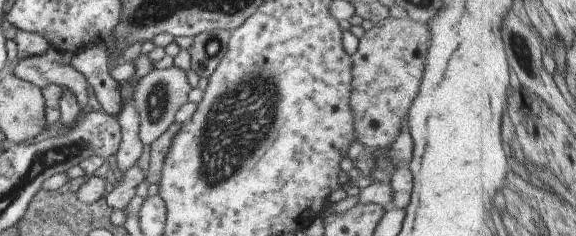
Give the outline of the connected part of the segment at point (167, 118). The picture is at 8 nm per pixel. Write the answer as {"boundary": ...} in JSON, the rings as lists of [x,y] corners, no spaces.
{"boundary":[[[173,65],[164,69],[153,67],[147,75],[137,81],[133,93],[133,105],[139,115],[138,136],[143,145],[151,145],[173,123],[173,115],[187,102],[187,93],[190,89],[185,71]]]}

